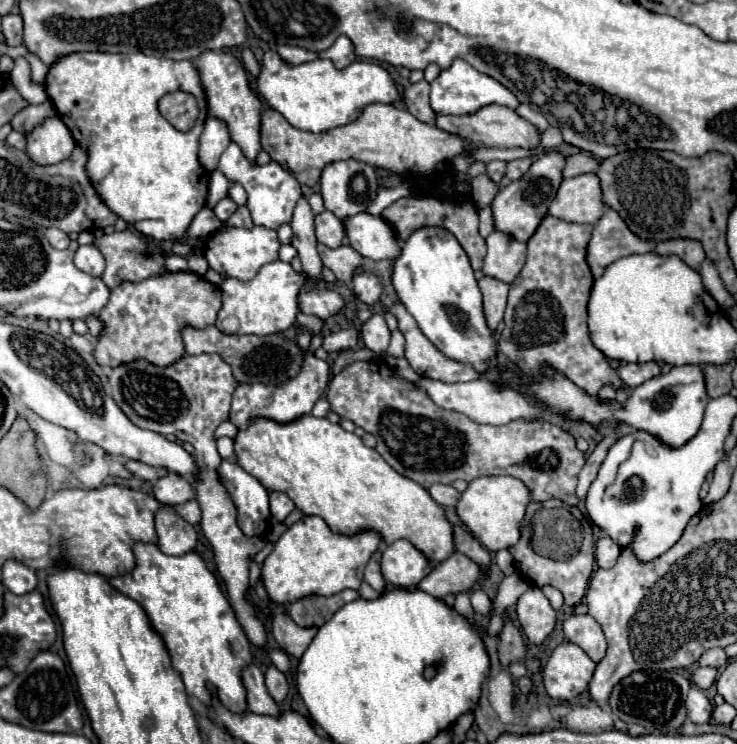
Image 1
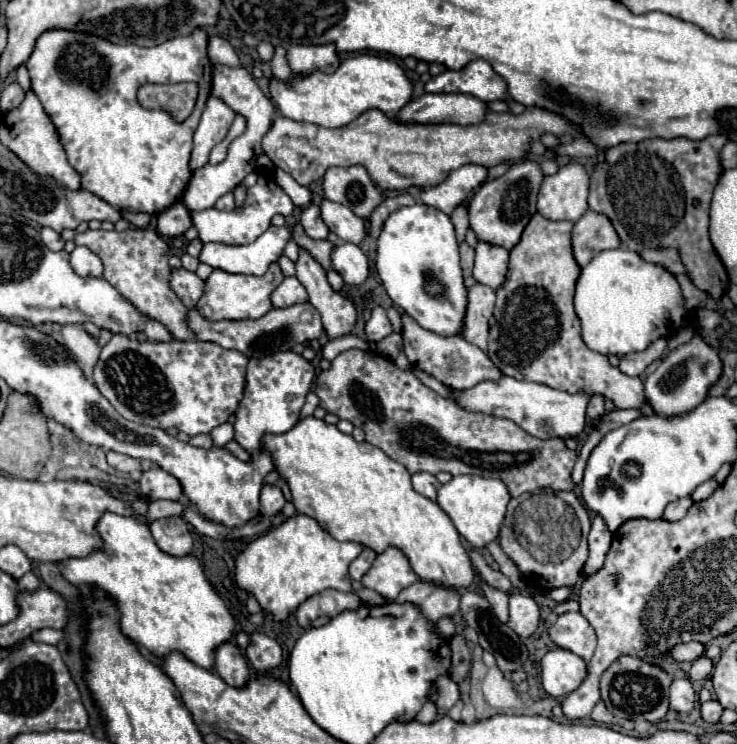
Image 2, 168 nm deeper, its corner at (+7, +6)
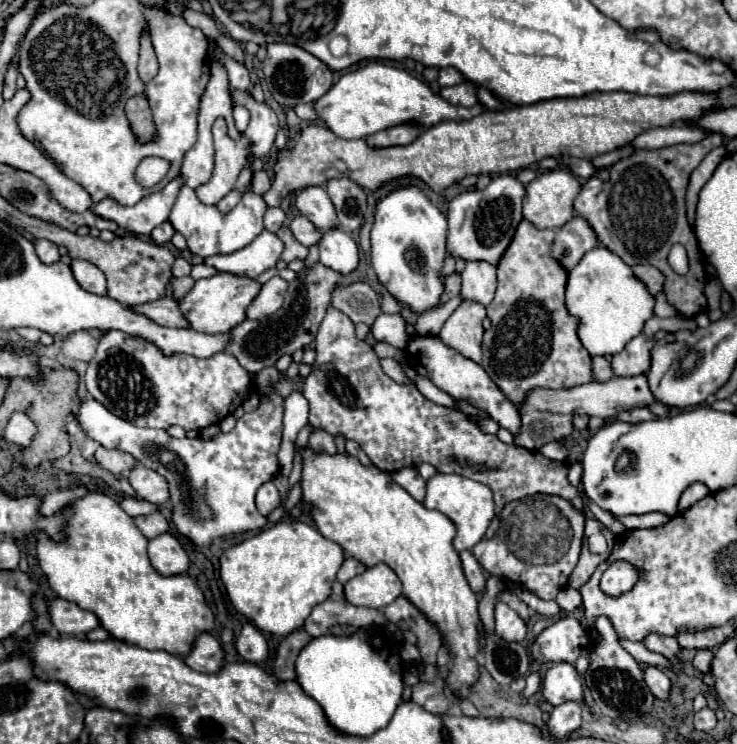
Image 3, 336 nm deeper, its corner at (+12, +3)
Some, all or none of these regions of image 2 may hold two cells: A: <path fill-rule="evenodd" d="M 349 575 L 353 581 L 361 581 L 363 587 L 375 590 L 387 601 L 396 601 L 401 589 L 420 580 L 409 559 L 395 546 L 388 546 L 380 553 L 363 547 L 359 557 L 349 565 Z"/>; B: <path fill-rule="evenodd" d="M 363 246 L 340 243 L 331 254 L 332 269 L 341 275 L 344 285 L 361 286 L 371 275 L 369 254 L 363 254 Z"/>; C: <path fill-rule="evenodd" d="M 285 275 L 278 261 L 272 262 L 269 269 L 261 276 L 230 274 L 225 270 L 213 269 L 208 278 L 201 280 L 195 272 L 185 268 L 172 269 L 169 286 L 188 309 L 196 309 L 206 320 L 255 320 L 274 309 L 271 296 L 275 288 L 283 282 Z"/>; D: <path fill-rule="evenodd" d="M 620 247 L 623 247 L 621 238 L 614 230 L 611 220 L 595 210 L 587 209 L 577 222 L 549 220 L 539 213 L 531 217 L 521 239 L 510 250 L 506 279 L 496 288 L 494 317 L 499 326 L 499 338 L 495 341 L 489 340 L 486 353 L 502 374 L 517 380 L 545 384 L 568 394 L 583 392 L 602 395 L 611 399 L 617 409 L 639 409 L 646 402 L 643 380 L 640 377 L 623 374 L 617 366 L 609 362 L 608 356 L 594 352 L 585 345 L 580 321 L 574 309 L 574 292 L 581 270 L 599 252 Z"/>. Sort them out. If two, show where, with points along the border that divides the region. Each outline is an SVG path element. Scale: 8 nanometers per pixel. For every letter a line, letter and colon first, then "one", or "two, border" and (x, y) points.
A: two, border (377, 553), (371, 566), (360, 580)
B: one
C: two, border (204, 280), (203, 293), (196, 303), (196, 308)
D: two, border (574, 222), (571, 230), (571, 249), (574, 260), (581, 269)

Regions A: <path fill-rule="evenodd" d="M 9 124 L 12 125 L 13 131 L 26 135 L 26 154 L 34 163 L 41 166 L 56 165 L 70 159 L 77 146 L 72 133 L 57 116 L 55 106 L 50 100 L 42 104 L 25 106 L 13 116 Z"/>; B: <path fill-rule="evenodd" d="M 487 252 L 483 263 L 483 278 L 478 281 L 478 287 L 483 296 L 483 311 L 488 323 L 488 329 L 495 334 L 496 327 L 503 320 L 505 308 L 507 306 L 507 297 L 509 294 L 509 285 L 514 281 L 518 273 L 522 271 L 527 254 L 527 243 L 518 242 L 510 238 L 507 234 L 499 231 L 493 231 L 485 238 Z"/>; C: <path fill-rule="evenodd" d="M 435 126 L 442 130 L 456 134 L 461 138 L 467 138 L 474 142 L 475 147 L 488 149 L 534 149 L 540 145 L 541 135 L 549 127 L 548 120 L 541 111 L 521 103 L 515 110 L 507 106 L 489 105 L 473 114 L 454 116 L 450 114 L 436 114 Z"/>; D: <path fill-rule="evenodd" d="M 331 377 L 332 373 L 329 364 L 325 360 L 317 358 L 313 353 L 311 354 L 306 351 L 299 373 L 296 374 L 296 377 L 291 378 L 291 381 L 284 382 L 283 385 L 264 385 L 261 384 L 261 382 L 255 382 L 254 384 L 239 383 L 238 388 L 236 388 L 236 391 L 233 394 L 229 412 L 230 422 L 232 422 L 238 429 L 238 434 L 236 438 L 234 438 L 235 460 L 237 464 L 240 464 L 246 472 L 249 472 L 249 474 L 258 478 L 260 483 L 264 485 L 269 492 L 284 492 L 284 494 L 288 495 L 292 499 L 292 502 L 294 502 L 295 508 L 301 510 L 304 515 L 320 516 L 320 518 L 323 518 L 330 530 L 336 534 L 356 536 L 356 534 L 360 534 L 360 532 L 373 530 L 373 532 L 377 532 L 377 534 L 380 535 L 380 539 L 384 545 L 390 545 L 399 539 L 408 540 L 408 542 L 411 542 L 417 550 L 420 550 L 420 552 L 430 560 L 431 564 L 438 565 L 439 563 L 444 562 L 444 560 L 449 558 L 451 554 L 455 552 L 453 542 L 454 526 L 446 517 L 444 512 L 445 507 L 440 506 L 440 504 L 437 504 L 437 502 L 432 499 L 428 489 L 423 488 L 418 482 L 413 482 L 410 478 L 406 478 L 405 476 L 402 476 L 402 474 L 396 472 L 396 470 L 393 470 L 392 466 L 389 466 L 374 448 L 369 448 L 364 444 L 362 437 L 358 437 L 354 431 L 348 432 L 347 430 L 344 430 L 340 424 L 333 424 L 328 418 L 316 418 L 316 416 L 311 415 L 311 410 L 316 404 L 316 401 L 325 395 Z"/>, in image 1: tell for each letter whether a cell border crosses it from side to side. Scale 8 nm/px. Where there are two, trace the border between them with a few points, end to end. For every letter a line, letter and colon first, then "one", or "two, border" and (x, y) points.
A: two, border (56, 116), (46, 117), (26, 135)
B: two, border (484, 275), (500, 279), (508, 285)
C: two, border (515, 110), (528, 121), (540, 135)
D: two, border (310, 414), (300, 415), (286, 423), (257, 417), (244, 430), (238, 431)

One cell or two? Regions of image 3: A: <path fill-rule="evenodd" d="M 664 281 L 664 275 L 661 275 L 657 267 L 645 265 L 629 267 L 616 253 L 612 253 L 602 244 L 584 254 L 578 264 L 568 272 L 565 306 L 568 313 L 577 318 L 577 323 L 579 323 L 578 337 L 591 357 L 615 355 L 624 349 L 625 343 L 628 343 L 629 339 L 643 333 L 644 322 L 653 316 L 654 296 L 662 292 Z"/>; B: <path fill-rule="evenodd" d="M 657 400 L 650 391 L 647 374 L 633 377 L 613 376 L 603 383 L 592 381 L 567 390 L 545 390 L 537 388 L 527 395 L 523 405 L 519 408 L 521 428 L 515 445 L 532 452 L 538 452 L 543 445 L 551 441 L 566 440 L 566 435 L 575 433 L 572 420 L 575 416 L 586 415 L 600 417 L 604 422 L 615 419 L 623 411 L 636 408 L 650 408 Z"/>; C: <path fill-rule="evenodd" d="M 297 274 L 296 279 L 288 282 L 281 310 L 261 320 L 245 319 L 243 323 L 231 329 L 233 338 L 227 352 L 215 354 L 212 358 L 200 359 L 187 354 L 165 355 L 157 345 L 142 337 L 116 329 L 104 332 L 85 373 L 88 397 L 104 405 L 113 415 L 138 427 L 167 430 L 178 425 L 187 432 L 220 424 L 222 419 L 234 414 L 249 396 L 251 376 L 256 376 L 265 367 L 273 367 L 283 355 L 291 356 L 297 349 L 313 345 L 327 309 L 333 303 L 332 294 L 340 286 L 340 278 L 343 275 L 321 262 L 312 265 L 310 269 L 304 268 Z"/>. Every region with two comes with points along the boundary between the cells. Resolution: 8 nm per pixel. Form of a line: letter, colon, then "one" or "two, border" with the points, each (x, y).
A: two, border (633, 268), (632, 273), (644, 285), (647, 292), (653, 296)
B: one
C: two, border (227, 352), (239, 363), (251, 375)

